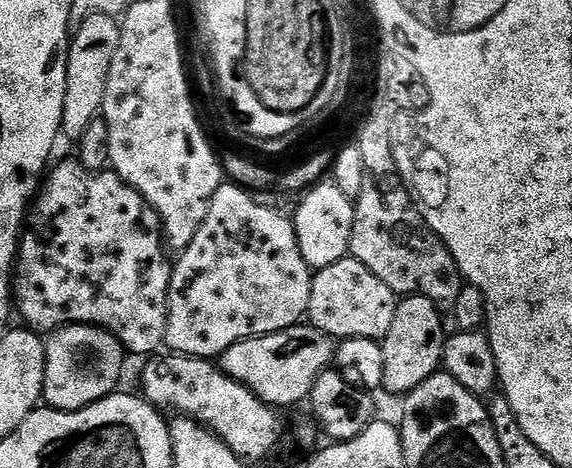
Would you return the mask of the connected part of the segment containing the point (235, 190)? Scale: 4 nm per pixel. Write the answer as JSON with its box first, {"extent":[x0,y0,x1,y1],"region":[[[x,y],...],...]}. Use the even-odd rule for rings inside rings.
{"extent":[165,182,313,361],"region":[[[223,182],[210,199],[208,218],[204,218],[200,230],[196,230],[192,246],[184,249],[173,265],[165,347],[180,356],[213,361],[236,346],[236,342],[292,328],[310,311],[313,281],[312,269],[304,262],[304,254],[300,254],[296,242],[293,219],[260,206],[247,189],[233,182]]]}

